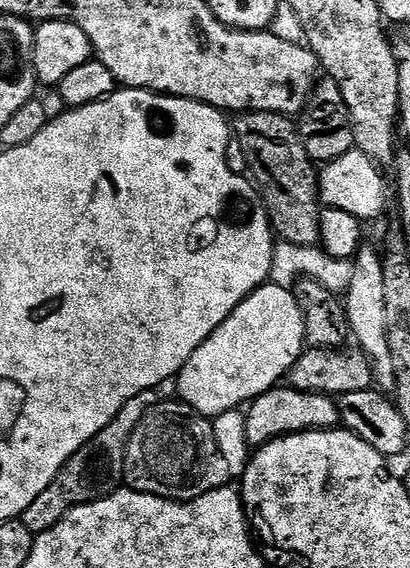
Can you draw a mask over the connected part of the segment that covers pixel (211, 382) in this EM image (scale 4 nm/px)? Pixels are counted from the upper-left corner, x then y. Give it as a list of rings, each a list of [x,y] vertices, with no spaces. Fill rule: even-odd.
[[[270,282],[265,283],[254,292],[250,292],[236,306],[233,314],[229,314],[226,322],[185,362],[177,377],[179,396],[188,404],[186,407],[192,413],[208,418],[223,416],[234,408],[242,409],[250,405],[262,392],[276,387],[304,350],[303,315],[295,301],[294,291]]]

